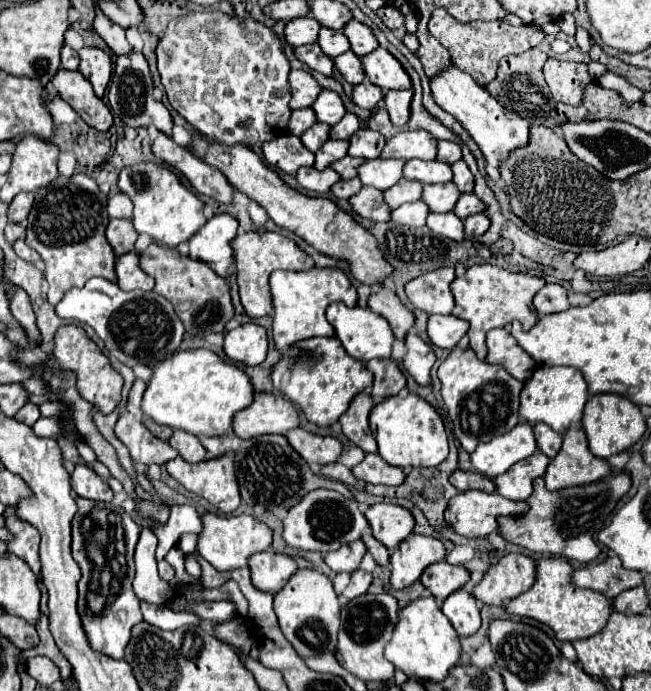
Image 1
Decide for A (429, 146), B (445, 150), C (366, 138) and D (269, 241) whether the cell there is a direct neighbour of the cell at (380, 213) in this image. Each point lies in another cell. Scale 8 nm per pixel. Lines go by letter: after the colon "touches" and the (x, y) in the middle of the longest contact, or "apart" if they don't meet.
A: apart
B: apart
C: apart
D: apart

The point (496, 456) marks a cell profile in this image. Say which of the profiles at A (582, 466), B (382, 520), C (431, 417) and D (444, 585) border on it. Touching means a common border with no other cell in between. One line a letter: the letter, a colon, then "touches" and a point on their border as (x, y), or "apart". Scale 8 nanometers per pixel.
A: apart
B: apart
C: apart
D: apart

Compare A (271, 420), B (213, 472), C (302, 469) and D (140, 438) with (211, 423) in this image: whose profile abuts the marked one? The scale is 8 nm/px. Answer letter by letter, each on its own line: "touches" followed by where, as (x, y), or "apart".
A: touches (241, 409)
B: apart
C: touches (215, 435)
D: touches (141, 399)

